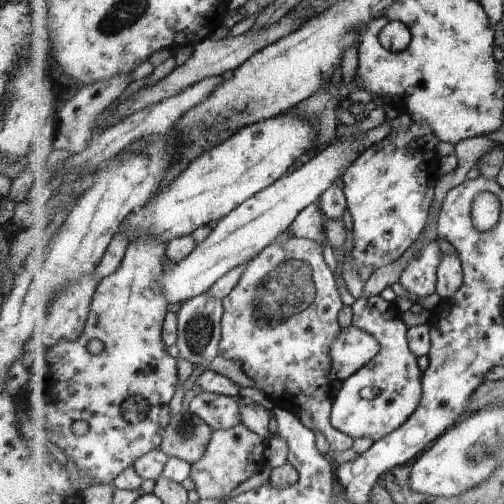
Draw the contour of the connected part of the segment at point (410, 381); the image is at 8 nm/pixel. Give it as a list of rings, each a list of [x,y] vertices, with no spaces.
[[[379,296],[358,299],[352,306],[353,325],[373,333],[382,349],[368,365],[359,372],[342,380],[343,386],[335,390],[332,406],[332,423],[354,439],[371,437],[375,441],[390,435],[405,424],[419,408],[422,401],[424,372],[419,368],[417,355],[408,339],[407,324],[403,322],[402,310],[393,301]]]

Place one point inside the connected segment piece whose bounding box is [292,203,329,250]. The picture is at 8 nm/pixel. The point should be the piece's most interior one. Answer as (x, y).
(309, 224)

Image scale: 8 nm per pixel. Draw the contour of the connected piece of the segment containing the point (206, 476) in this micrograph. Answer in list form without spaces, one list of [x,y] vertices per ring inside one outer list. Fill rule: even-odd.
[[[243,423],[233,428],[214,430],[203,458],[199,462],[191,464],[189,478],[195,484],[193,489],[197,492],[198,499],[215,498],[220,501],[233,488],[243,484],[245,480],[249,480],[255,472],[265,470],[265,466],[270,466],[269,440],[269,438],[264,439],[260,434],[249,430],[249,427]]]

